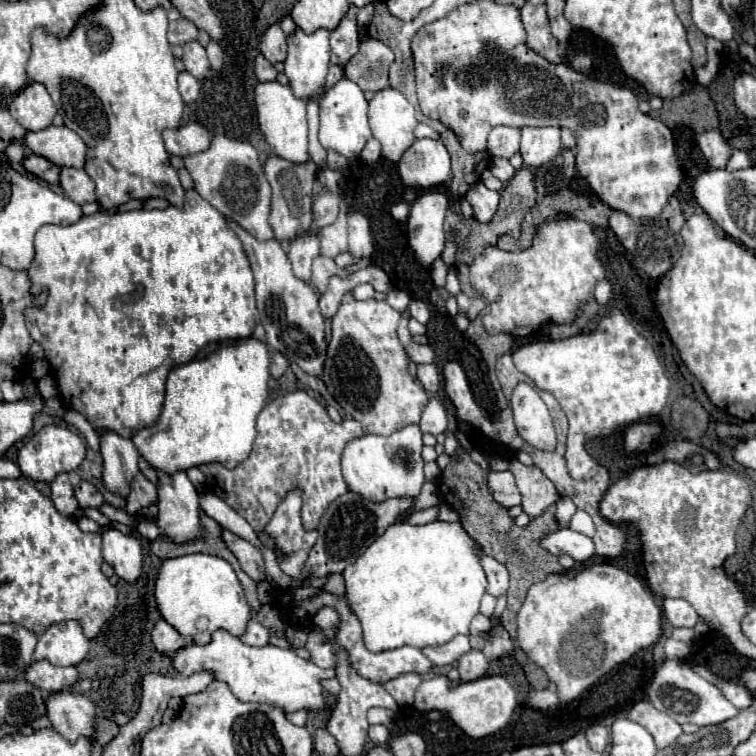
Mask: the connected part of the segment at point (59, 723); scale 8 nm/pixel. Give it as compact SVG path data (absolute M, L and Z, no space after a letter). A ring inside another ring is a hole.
M64 690L54 694L50 700L46 700L46 708L48 708L48 718L52 722L52 728L62 738L66 738L72 744L80 736L94 740L96 704L90 698Z

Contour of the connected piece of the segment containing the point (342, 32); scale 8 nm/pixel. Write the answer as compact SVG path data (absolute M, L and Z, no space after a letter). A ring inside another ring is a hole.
M352 4L346 18L338 28L330 32L330 46L332 46L332 64L344 66L358 50L360 40L356 32L356 12L358 8Z

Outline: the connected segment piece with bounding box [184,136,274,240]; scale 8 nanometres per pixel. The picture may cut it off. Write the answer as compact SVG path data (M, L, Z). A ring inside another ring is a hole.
M216 136L206 152L184 158L184 164L194 178L196 192L204 200L208 200L220 214L238 222L258 240L274 238L272 228L268 224L272 190L258 160L258 152L254 150L252 144L228 136Z

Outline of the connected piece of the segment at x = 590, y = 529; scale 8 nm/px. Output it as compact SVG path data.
M576 510L576 514L572 516L572 522L570 522L570 528L574 532L582 532L586 536L594 536L594 532L596 532L592 518L586 512L582 512L582 510Z

